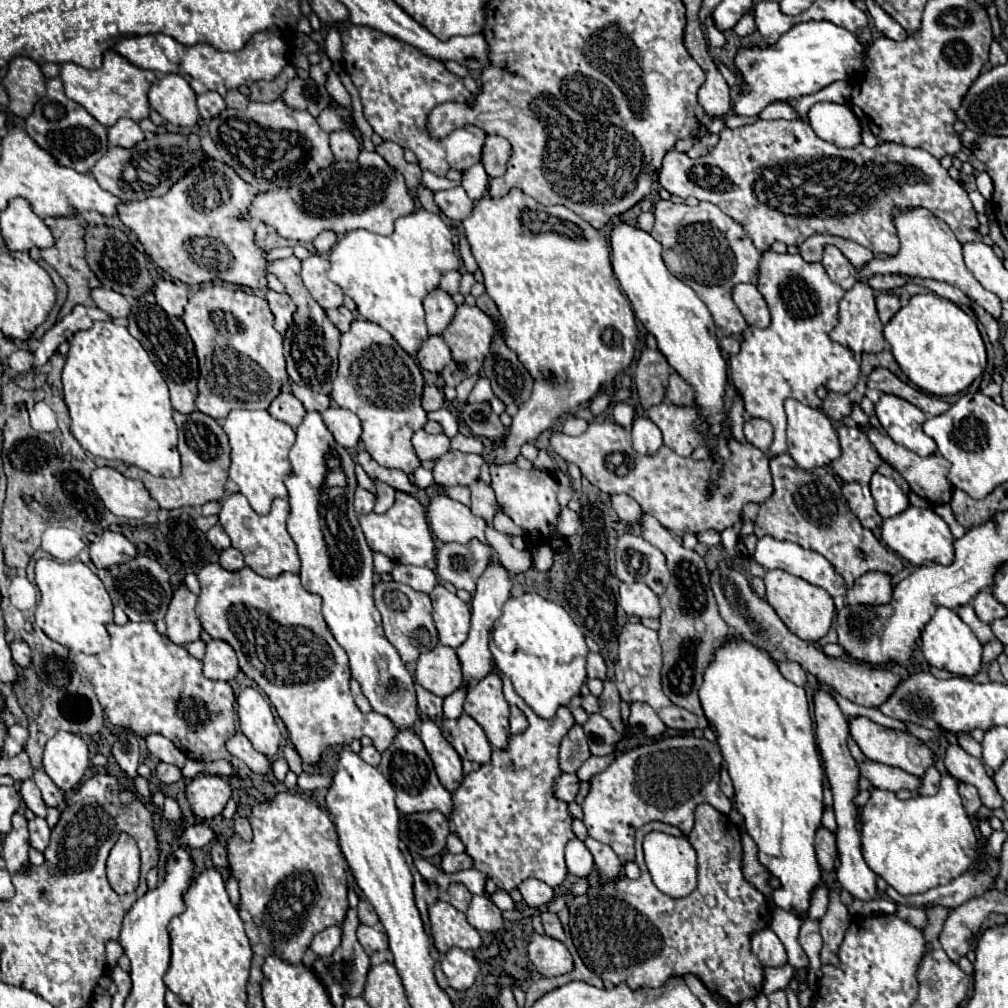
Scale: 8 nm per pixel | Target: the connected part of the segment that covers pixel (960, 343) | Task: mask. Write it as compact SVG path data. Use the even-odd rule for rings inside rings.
M937 294L913 296L883 330L895 360L907 378L921 390L935 396L949 396L965 390L985 370L985 344L977 322L957 304Z

